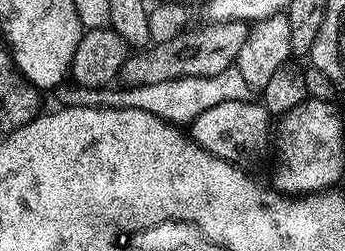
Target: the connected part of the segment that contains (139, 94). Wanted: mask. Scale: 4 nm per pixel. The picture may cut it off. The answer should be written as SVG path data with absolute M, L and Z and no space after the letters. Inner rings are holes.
M237 66L229 67L223 73L214 74L212 77L186 77L177 78L175 81L162 81L159 84L140 87L97 87L88 89L70 81L64 81L51 90L55 104L70 108L134 108L142 112L152 113L161 119L168 120L175 125L186 125L193 122L204 111L216 107L220 103L230 101L249 101L253 98L254 91L238 71Z

